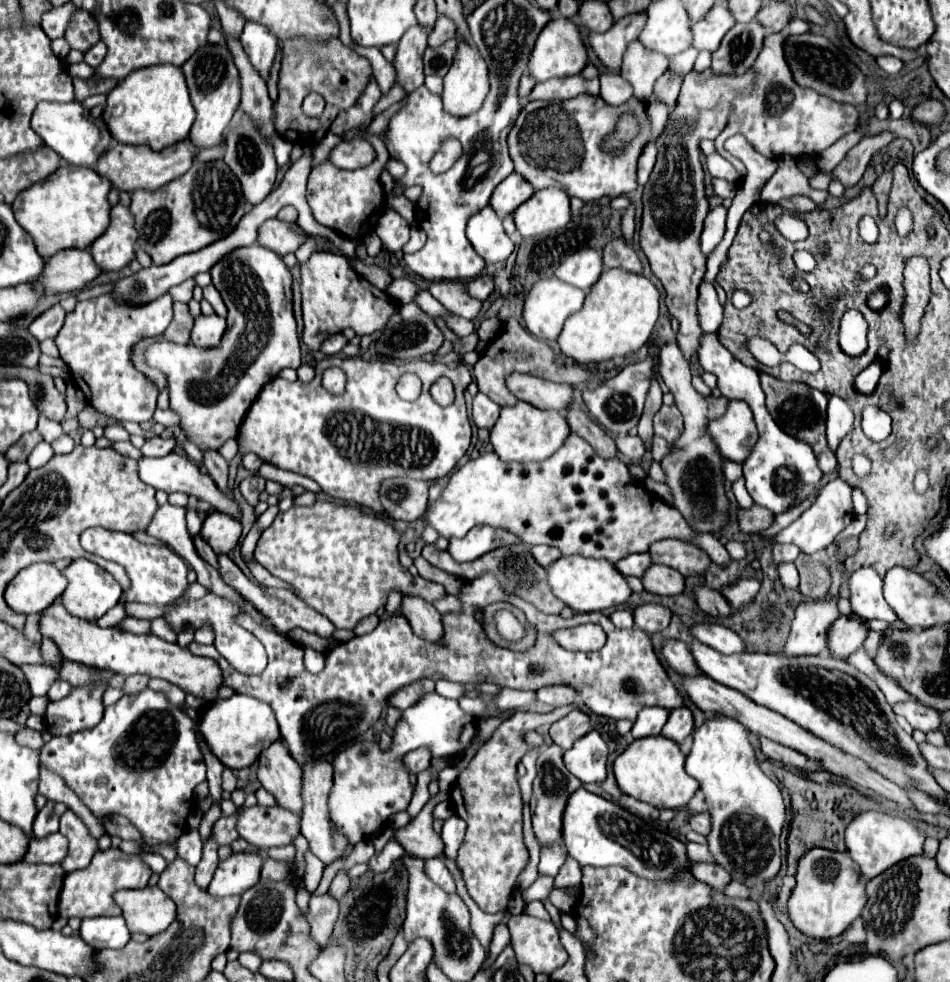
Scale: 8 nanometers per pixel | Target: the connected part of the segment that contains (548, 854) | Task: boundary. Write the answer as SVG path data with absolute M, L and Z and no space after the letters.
M552 844L552 846L540 848L538 872L548 874L548 876L556 876L560 866L566 862L566 858L568 858L568 852L566 852L564 844Z

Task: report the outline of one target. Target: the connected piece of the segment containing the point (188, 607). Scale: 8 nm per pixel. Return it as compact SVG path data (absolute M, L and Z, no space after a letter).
M204 596L200 600L190 600L190 602L180 602L178 606L174 606L172 610L168 610L164 616L168 618L168 622L174 626L176 632L182 632L184 624L192 624L194 628L200 628L204 622L210 622L214 626L216 632L216 640L214 646L216 650L240 672L244 674L260 674L266 668L266 652L264 646L244 628L240 628L234 622L234 616L240 614L240 610L236 608L236 604L232 604L230 600L224 600L220 596Z

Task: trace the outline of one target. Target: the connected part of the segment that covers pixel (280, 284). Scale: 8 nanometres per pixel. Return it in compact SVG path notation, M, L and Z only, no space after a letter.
M252 244L230 252L224 260L212 266L210 274L212 284L222 294L222 300L228 308L228 330L222 338L222 344L218 348L200 350L192 344L176 346L166 342L154 342L146 352L146 362L154 368L164 370L164 374L168 376L170 406L180 414L186 438L194 442L200 450L218 450L226 440L236 438L248 408L252 406L264 384L276 378L280 370L300 366L300 340L292 312L292 274L282 258L268 248Z

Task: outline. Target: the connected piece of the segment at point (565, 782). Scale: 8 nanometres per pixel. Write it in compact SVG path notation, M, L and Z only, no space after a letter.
M556 744L546 746L538 760L536 760L536 778L534 778L534 788L532 788L532 798L530 798L530 810L532 810L532 828L536 834L536 840L540 844L550 844L554 840L562 840L560 836L560 814L564 812L564 804L568 800L568 796L580 788L582 784L576 780L576 776L572 776L564 762L562 762L562 748L556 748Z

